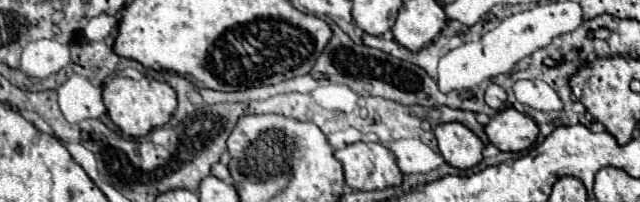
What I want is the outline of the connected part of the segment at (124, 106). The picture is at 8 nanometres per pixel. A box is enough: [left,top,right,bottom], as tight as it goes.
[103,77,177,137]

